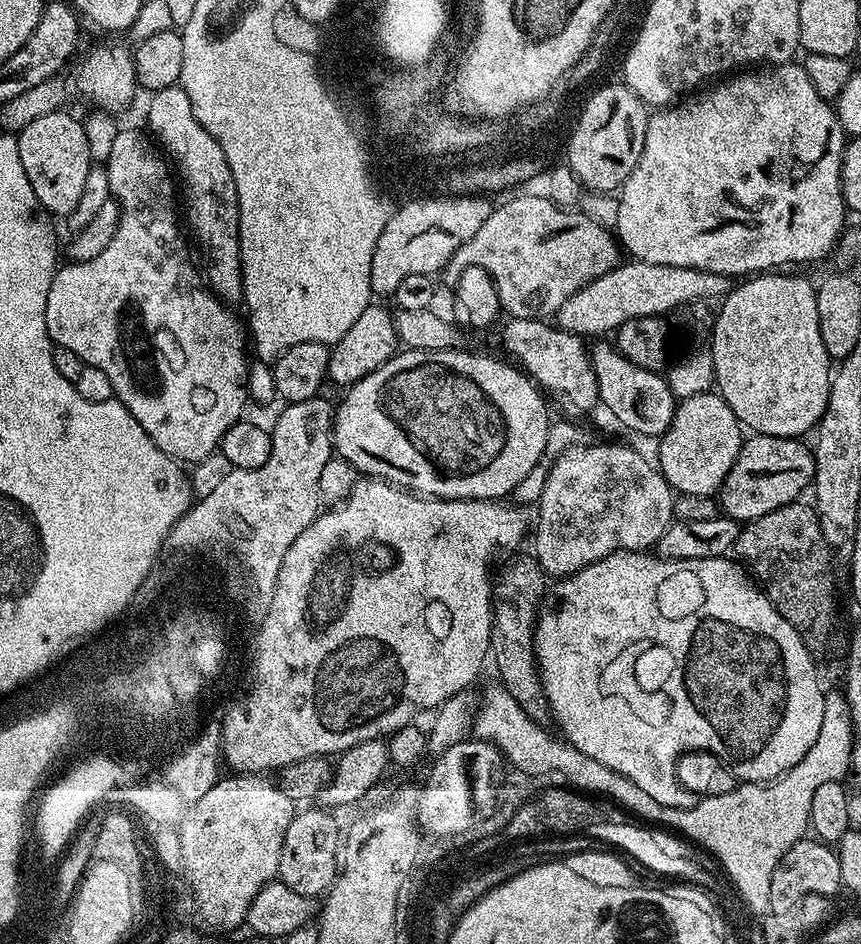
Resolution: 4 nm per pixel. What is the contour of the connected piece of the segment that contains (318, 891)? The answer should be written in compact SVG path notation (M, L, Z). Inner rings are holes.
M320 806L305 808L308 808L305 812L304 809L297 811L290 826L286 826L286 838L282 838L282 858L278 858L278 879L290 886L294 894L320 898L336 881L338 865L342 860L342 832L336 829L336 820L331 816L331 811Z

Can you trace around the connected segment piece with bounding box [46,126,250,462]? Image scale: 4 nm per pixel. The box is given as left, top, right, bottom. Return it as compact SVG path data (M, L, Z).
M124 126L119 129L117 137L114 138L106 167L110 178L111 199L120 205L118 230L114 230L114 238L110 238L110 246L106 246L102 250L102 254L98 254L98 258L68 262L65 263L65 268L64 265L57 267L50 282L50 294L46 298L46 330L55 347L74 350L74 354L78 354L78 358L85 366L89 369L97 368L108 379L108 384L112 387L111 395L119 400L122 406L126 406L126 410L130 410L130 414L136 419L138 426L142 426L142 430L146 430L146 434L150 434L150 438L158 446L158 450L162 450L177 462L185 462L184 460L197 462L217 451L220 439L224 437L226 430L230 430L230 426L237 424L245 415L244 404L249 403L248 366L250 363L250 352L246 347L246 328L241 317L239 320L232 313L235 311L229 305L223 304L206 287L197 265L195 268L188 261L188 248L184 245L184 236L180 233L179 222L176 221L178 192L177 189L176 192L172 189L173 173L170 171L165 157L158 151L157 145L143 131L141 132L136 128Z

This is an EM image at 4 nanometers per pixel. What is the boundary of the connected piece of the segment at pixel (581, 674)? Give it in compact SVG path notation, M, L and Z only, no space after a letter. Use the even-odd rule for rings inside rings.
M644 550L615 552L571 576L557 579L553 584L556 585L553 588L551 585L550 595L541 607L536 622L536 663L540 669L540 681L548 699L551 719L554 724L556 720L557 726L564 731L562 736L567 743L582 750L582 754L594 762L602 762L602 766L630 778L634 786L646 790L654 802L662 802L662 806L671 808L692 808L696 805L697 793L684 788L688 786L676 777L676 762L687 753L703 752L709 757L717 756L721 765L731 768L737 781L771 782L779 780L791 768L798 766L798 762L806 758L810 746L818 742L826 692L820 689L816 664L812 661L815 660L813 653L802 642L798 630L794 630L794 626L790 626L790 622L778 614L770 598L754 586L753 577L735 559L669 560Z

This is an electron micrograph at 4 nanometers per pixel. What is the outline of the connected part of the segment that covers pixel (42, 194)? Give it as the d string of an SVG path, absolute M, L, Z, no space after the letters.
M68 110L42 114L42 118L34 118L18 133L16 141L22 170L26 170L26 178L30 178L30 186L34 186L34 194L44 211L53 217L68 217L74 206L78 206L78 198L82 198L86 174L94 167L83 123L76 121Z

